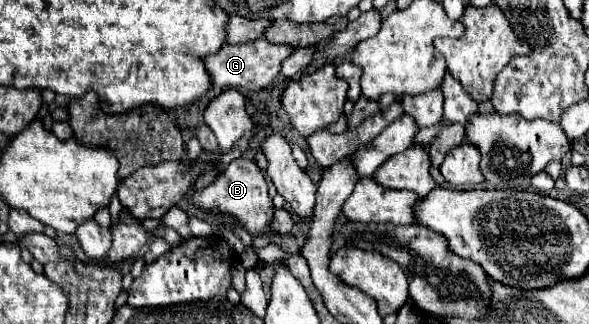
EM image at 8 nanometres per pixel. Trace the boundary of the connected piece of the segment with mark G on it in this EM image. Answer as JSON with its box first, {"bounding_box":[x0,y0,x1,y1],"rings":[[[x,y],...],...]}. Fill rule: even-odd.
{"bounding_box":[203,39,293,91],"rings":[[[253,39],[249,43],[241,43],[241,45],[223,45],[217,53],[203,57],[205,61],[205,69],[211,75],[213,85],[219,87],[245,87],[251,91],[263,89],[269,83],[273,83],[279,73],[281,73],[281,61],[285,57],[289,57],[293,53],[291,47],[285,45],[273,45],[267,39]]]}

